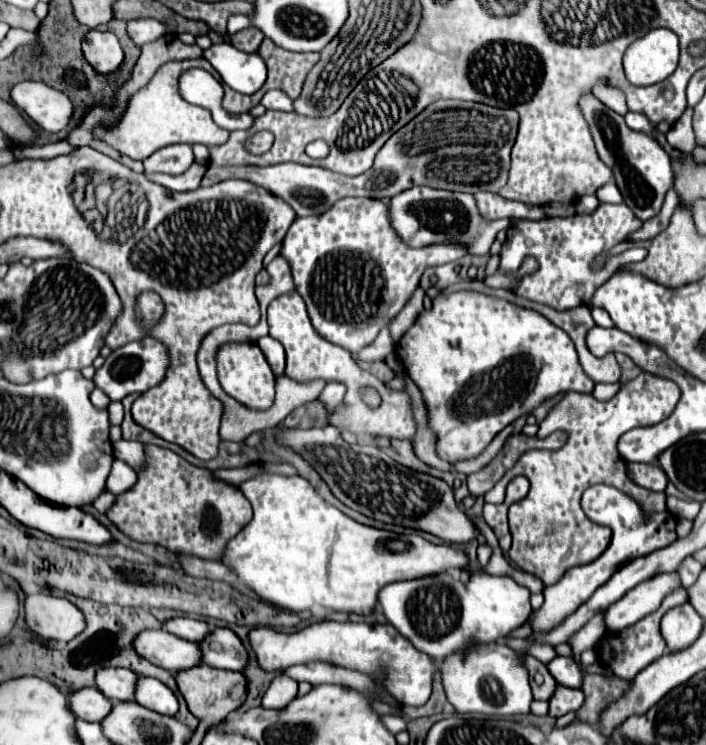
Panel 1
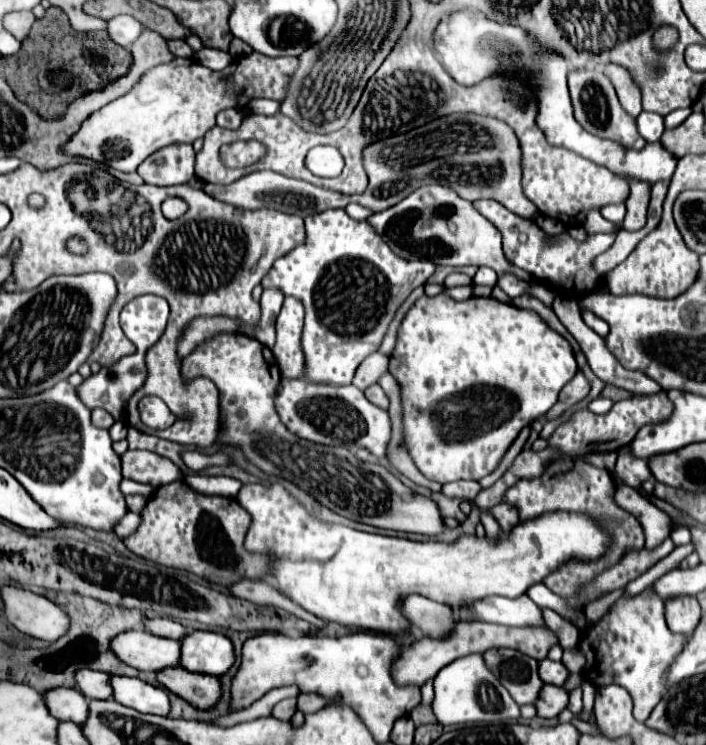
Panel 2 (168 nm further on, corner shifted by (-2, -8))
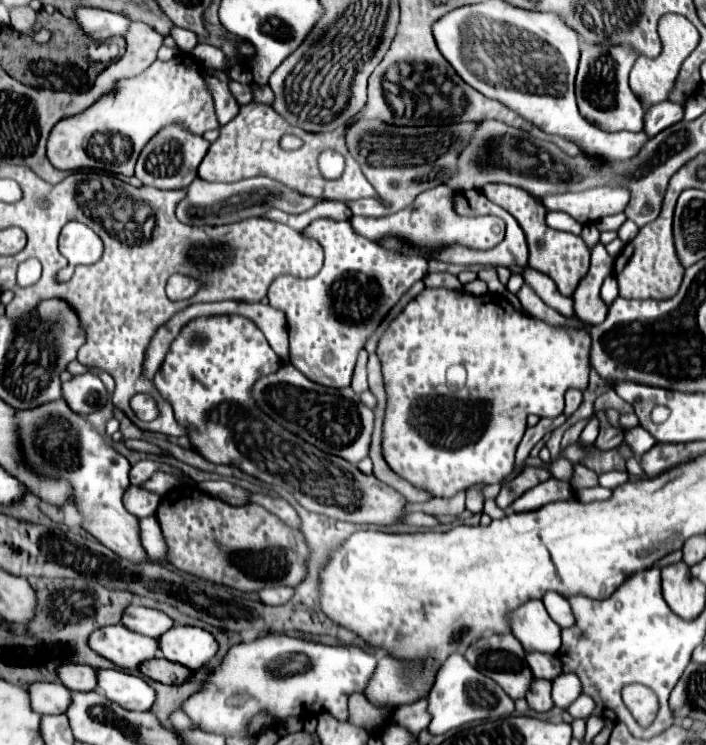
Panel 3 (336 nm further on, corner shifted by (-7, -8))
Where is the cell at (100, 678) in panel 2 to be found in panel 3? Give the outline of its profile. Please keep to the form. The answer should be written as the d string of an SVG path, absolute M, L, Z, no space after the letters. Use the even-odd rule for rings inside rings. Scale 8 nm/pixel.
M60 664L56 672L60 676L60 682L72 692L96 690L96 672L84 664Z

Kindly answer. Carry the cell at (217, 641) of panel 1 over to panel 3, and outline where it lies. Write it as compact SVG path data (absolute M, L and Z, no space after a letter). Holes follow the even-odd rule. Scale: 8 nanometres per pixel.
M174 626L166 630L158 638L158 646L164 658L178 662L190 670L200 668L218 650L218 642L214 640L214 636L194 626Z

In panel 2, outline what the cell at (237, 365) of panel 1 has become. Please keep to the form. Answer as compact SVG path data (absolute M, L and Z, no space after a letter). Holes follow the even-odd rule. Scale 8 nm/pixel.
M217 334L183 358L183 378L207 376L219 388L221 430L219 442L239 446L247 460L263 472L283 476L311 492L321 504L351 520L385 530L437 536L447 530L437 502L411 492L385 466L359 460L343 446L323 446L291 434L275 408L275 392L281 382L273 352L245 334Z

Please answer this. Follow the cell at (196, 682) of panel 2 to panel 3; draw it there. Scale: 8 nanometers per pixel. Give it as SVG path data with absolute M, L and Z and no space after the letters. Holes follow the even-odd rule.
M164 658L144 660L138 668L144 676L158 680L162 684L182 684L190 676L190 670L186 670L184 666L180 666L176 662L164 660Z

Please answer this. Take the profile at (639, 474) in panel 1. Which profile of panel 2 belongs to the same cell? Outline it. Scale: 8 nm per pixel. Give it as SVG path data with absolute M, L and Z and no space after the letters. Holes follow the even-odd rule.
M621 452L617 458L615 474L617 474L617 478L621 478L623 484L627 484L631 488L641 488L643 482L653 480L653 474L647 466L647 460L635 460L633 456L623 456Z

